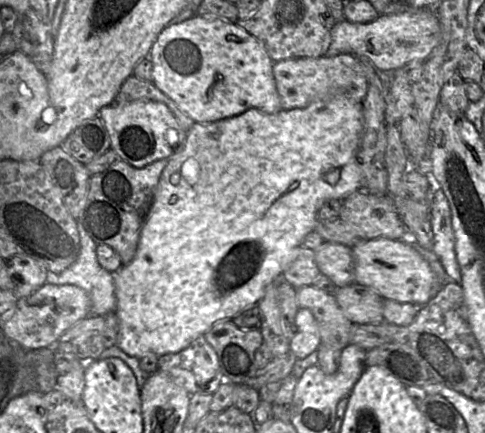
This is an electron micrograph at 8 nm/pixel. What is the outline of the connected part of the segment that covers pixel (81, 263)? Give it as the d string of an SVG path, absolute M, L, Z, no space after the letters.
M79 218L80 251L76 261L61 273L48 272L47 283L71 284L84 289L91 299L90 315L104 316L116 311L117 299L113 273L101 266L97 243L91 238Z

